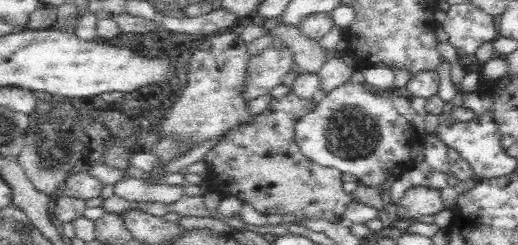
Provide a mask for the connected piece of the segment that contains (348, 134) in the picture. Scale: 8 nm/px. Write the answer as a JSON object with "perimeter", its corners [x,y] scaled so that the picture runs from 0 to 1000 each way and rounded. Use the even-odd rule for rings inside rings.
{"perimeter":[[[676,327],[629,380],[608,441],[569,514],[569,571],[583,624],[614,669],[683,714],[691,751],[722,763],[734,792],[753,780],[761,731],[795,673],[799,535],[761,445],[757,408]]]}

